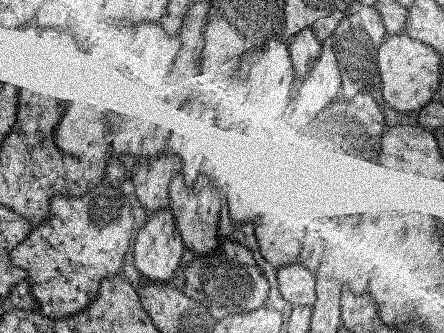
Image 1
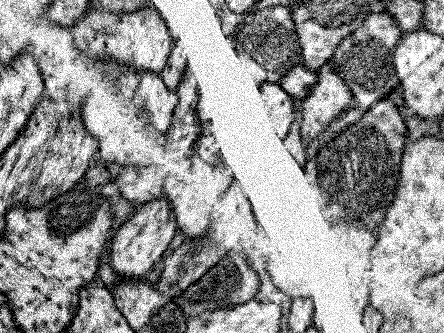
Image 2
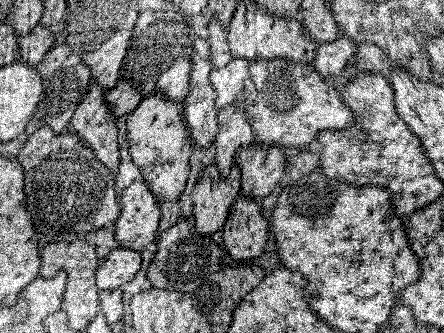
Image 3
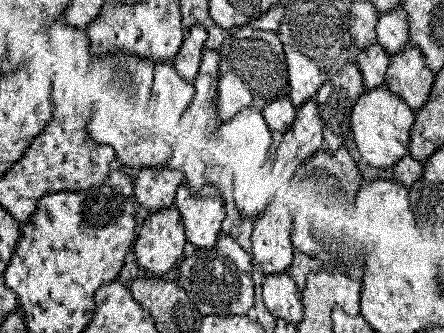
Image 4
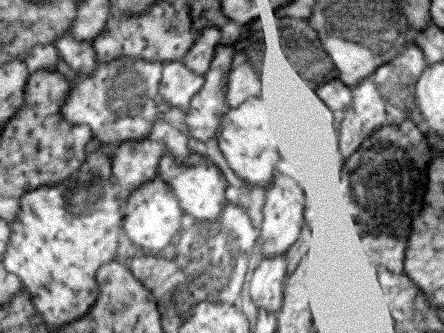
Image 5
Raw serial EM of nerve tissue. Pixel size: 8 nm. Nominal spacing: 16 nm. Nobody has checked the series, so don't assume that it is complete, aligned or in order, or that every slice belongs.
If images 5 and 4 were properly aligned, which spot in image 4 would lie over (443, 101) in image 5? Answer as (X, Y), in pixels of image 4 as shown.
(374, 133)

